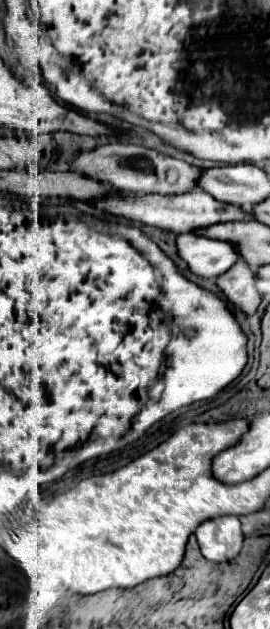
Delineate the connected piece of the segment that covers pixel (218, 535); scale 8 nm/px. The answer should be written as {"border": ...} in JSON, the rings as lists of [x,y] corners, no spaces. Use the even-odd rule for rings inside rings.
{"border":[[[217,517],[201,523],[195,531],[201,553],[211,563],[225,563],[237,557],[243,543],[237,517]]]}

